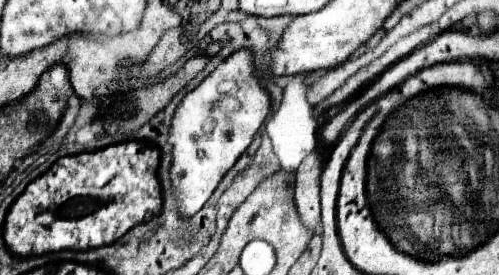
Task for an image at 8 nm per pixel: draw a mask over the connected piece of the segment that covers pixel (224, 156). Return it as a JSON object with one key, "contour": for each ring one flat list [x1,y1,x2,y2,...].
{"contour":[[249,48,233,52,183,98,169,134,169,142,173,144,171,182,183,216,193,216,211,198,223,176,249,148,269,112,271,96,259,84]]}

